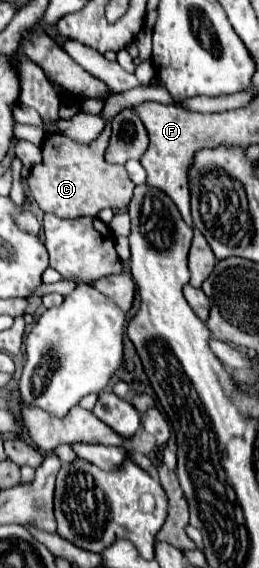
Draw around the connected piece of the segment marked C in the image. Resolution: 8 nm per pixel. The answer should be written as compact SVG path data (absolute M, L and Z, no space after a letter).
M110 123L102 131L98 141L90 145L78 145L62 133L48 133L42 143L42 163L34 165L28 175L28 187L44 213L54 213L62 219L74 219L84 215L98 215L110 207L124 211L132 199L134 183L124 165L110 165L104 161L104 151L110 139Z

